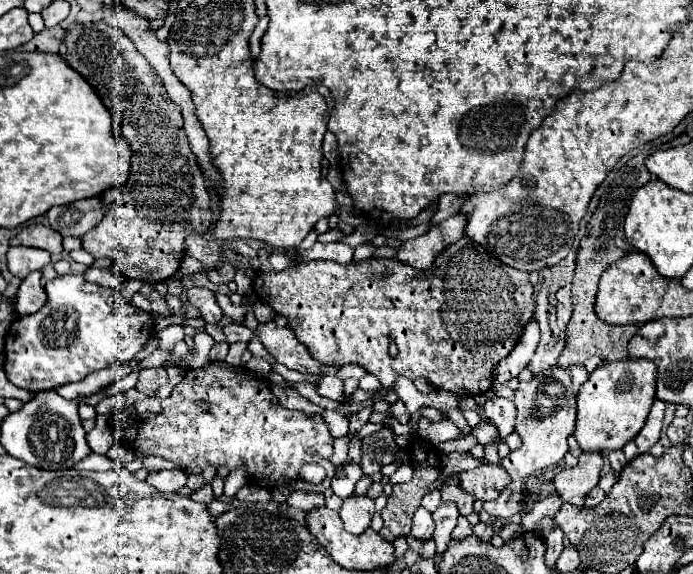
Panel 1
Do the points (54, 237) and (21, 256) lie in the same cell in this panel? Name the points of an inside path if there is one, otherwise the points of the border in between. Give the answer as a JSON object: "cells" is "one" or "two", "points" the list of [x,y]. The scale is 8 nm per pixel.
{"cells":"two","points":[[10,246],[27,246],[35,249],[44,249],[52,255]]}

